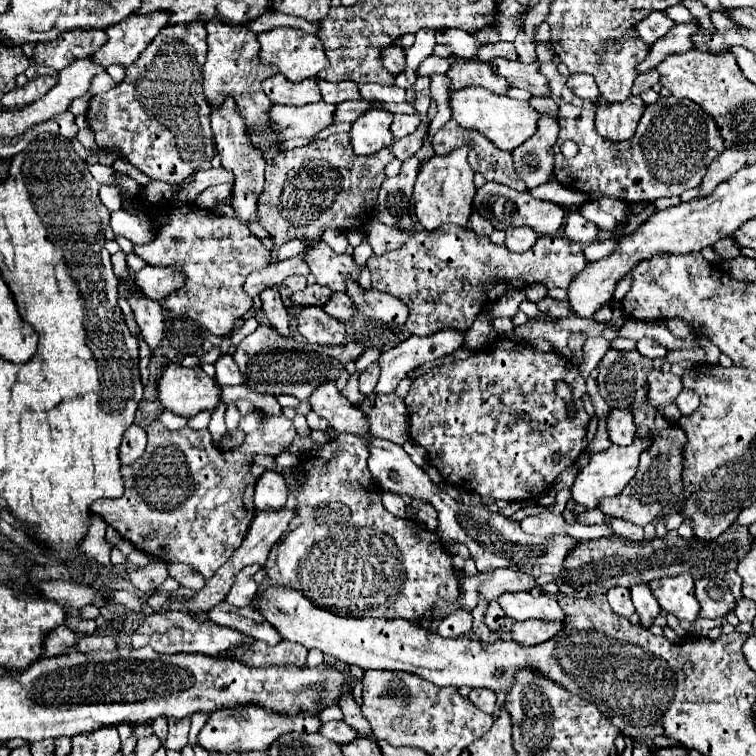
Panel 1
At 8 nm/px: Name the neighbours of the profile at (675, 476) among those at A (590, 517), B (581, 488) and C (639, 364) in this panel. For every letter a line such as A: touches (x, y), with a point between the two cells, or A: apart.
A: touches (602, 512)
B: touches (635, 472)
C: touches (635, 393)

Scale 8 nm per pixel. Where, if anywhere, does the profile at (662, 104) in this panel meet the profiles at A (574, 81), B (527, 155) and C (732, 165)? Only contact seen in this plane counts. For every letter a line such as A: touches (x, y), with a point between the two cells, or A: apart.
A: touches (578, 95)
B: touches (555, 143)
C: touches (709, 165)

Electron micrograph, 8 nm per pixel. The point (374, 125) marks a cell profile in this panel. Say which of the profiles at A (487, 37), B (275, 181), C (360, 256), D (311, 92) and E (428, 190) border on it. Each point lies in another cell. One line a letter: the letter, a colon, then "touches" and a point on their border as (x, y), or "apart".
A: apart
B: touches (363, 154)
C: apart
D: apart
E: apart

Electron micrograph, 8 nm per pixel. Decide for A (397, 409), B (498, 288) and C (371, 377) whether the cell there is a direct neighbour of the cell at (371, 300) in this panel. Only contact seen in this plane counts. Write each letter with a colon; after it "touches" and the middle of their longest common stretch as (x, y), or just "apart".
A: apart
B: touches (395, 297)
C: apart

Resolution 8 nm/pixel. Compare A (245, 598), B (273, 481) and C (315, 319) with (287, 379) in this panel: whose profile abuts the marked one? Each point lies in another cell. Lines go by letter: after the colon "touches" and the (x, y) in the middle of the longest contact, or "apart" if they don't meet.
A: apart
B: apart
C: touches (322, 343)

